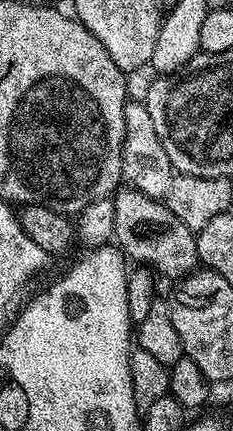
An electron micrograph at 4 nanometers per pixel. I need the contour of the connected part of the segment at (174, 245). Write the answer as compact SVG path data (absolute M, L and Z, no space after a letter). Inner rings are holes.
M129 187L119 188L112 200L116 212L115 242L129 260L151 267L159 276L162 274L172 281L185 277L199 266L195 232L184 226L165 202Z

